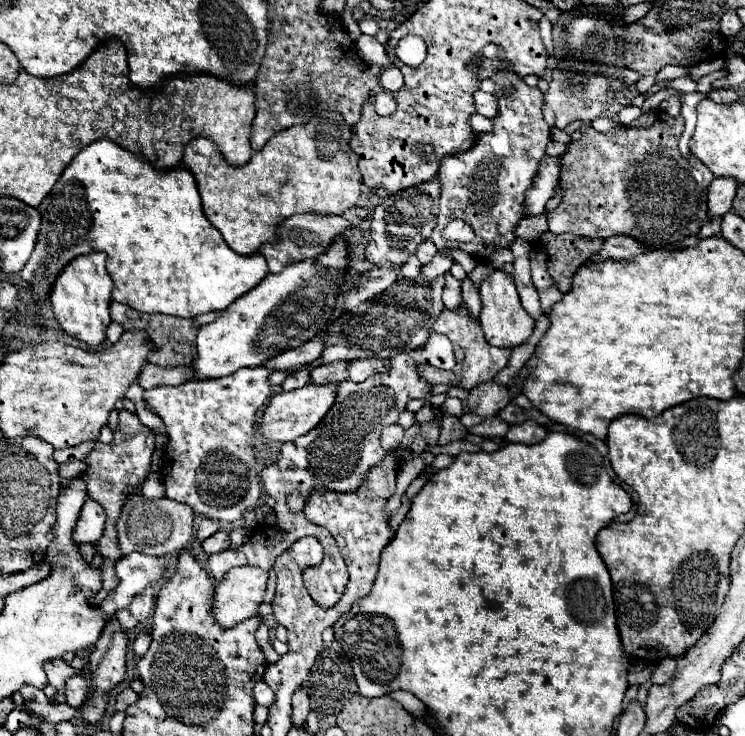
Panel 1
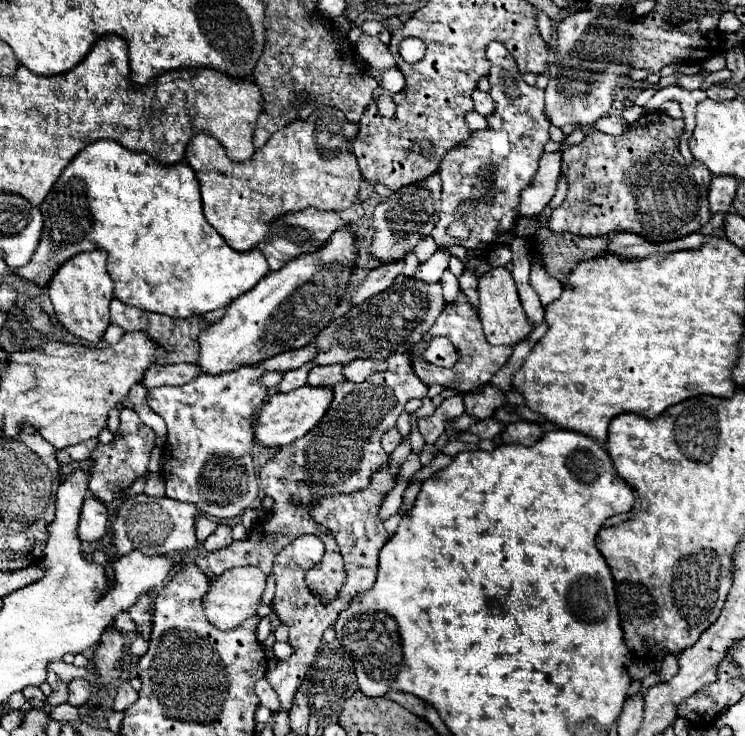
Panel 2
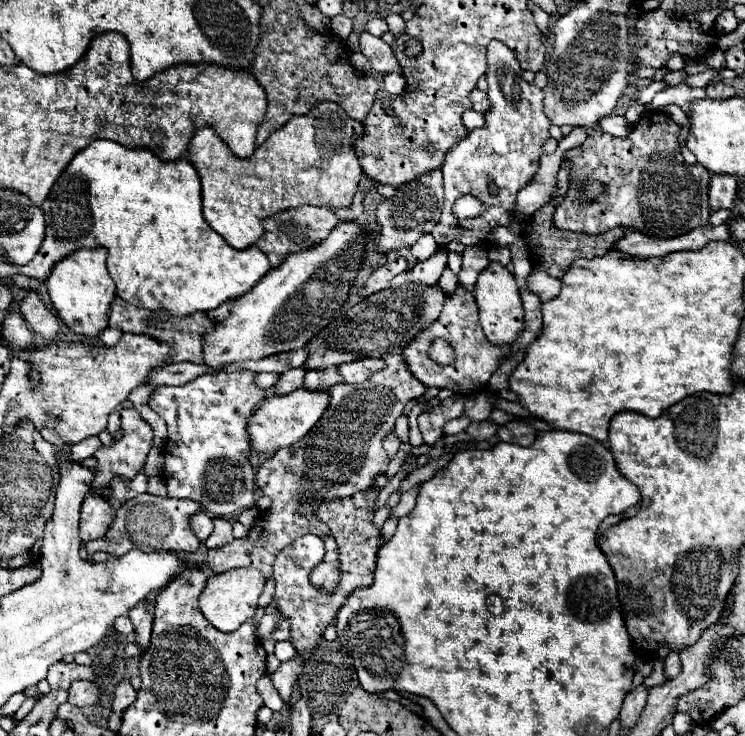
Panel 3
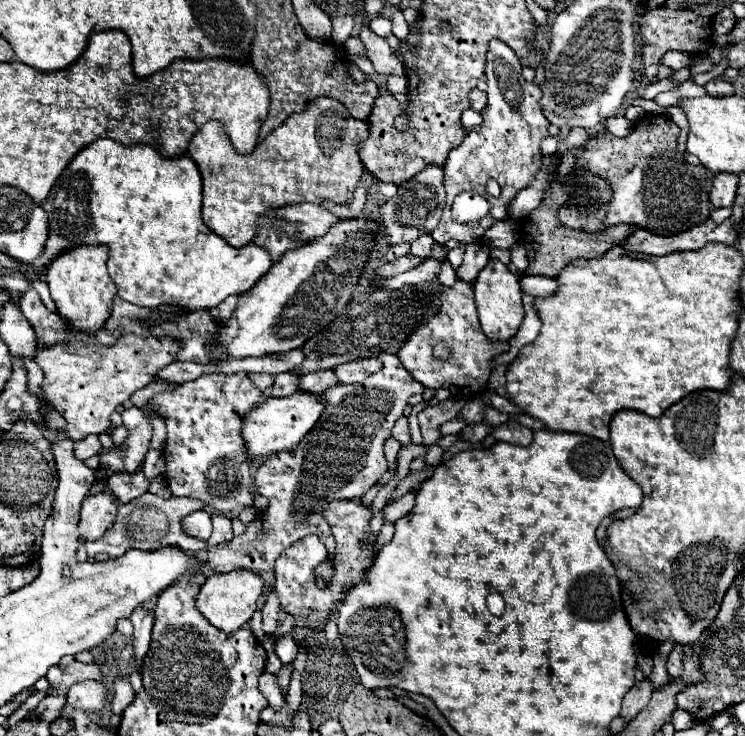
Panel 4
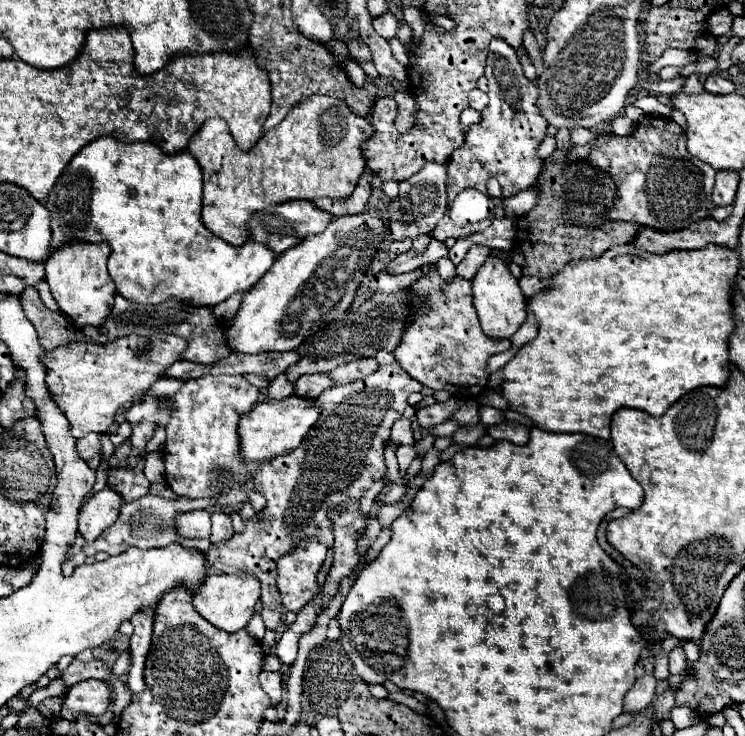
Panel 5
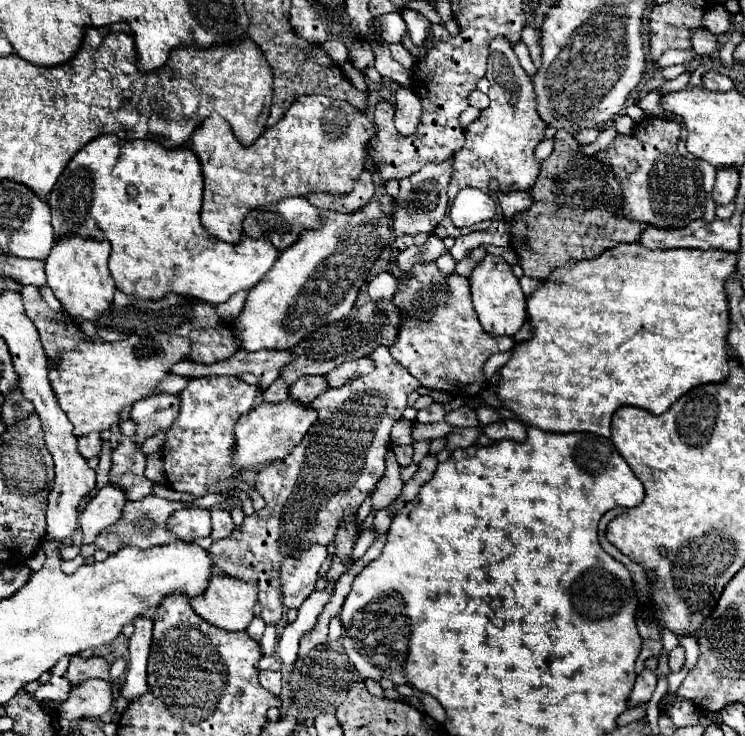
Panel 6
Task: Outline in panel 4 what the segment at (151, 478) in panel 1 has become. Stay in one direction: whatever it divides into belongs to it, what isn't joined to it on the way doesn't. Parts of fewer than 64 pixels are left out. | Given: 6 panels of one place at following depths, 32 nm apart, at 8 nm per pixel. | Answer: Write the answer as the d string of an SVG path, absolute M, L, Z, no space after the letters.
M156 478L156 480L152 480L152 482L150 482L150 490L148 490L148 492L156 494L156 496L172 498L172 494L170 494L170 490L168 490L168 486L166 486L166 482L164 482L162 478Z

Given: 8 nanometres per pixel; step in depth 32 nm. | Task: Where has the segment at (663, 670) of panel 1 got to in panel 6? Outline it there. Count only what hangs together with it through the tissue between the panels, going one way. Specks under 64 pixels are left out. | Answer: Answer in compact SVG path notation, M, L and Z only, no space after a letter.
M676 646L676 648L668 654L668 664L670 664L670 670L672 670L672 672L678 672L678 670L684 666L684 648L682 648L682 646Z

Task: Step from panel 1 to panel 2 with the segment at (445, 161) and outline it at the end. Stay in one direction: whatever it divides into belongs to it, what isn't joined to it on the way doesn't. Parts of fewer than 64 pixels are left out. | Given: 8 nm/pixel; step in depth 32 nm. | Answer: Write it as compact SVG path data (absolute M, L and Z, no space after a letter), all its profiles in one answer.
M500 42L486 46L486 58L490 60L490 96L496 104L492 116L488 116L488 128L476 130L464 144L448 150L440 164L442 176L442 222L454 220L454 208L470 198L478 202L478 214L472 222L470 238L460 242L464 248L480 248L488 252L498 244L496 232L510 230L518 218L518 196L532 182L538 160L544 154L544 144L550 140L550 122L544 116L544 90L528 86L522 80L522 72L516 68L512 56Z

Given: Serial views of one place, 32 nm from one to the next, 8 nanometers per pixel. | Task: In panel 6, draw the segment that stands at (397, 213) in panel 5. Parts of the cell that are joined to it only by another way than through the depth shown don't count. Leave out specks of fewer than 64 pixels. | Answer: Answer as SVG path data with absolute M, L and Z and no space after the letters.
M452 158L440 162L438 166L426 164L420 172L400 180L398 208L390 212L394 218L394 234L418 234L418 232L434 232L438 222L446 216L448 208L448 180L452 180Z

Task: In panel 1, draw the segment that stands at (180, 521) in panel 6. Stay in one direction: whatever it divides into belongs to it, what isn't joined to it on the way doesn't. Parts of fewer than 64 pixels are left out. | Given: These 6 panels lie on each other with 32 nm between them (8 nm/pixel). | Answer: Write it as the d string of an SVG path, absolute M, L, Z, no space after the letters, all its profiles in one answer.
M202 518L200 522L198 522L198 530L196 530L196 540L206 540L208 536L212 536L214 532L218 532L220 530L220 524L216 522L216 520L212 520L212 518Z

